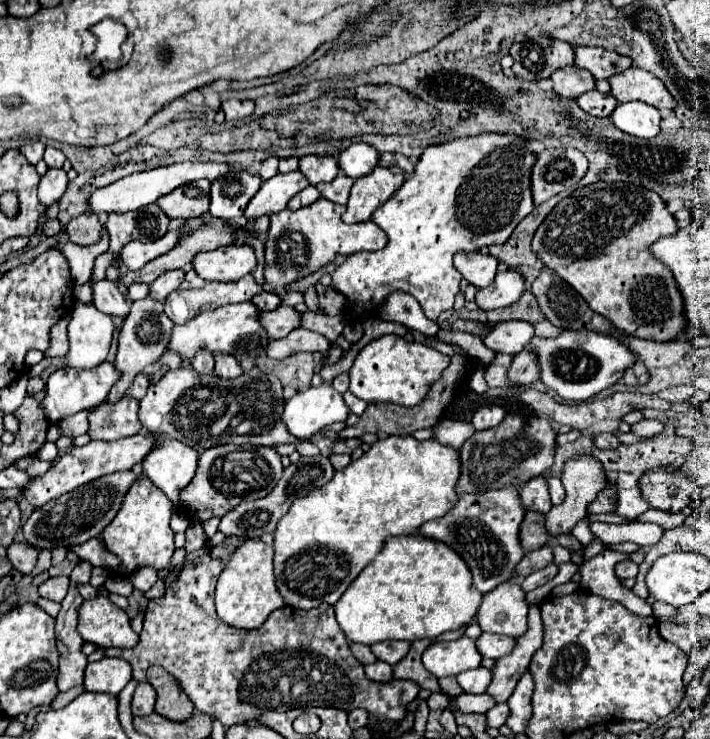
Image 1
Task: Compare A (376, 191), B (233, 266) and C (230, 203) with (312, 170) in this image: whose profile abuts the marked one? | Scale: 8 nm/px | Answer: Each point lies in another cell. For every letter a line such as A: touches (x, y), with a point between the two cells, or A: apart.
A: apart
B: apart
C: apart

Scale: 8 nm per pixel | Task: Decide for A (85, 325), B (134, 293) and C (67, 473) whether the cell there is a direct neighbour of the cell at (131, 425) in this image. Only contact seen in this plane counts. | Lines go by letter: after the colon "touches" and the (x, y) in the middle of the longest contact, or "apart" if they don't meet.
A: apart
B: apart
C: touches (117, 439)

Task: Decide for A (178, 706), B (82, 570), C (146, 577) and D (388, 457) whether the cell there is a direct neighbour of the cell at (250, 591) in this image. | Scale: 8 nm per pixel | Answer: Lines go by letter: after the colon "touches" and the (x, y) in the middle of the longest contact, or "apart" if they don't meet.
A: apart
B: apart
C: apart
D: touches (274, 577)

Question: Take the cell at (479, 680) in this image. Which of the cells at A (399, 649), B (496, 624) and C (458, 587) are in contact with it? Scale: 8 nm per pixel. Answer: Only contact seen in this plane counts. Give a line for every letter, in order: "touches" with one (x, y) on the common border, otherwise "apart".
A: apart
B: apart
C: apart

